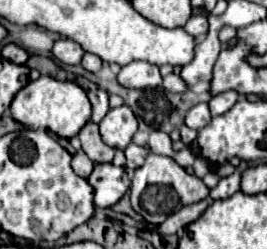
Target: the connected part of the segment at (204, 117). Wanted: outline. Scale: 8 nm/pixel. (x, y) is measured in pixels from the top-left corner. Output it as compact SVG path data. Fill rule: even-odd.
M200 103L200 105L194 105L188 115L186 115L186 125L190 129L196 129L200 131L202 127L206 127L210 123L212 115L210 115L210 109L208 109L208 103Z

